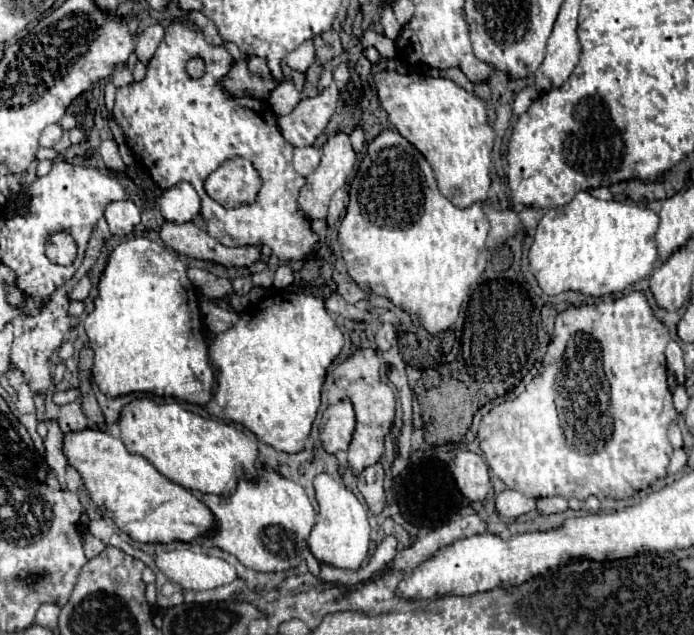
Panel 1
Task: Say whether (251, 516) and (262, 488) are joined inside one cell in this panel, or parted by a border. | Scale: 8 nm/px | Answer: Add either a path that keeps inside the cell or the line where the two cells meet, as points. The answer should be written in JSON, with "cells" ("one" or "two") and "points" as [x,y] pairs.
{"cells":"one","points":[[263,515]]}

